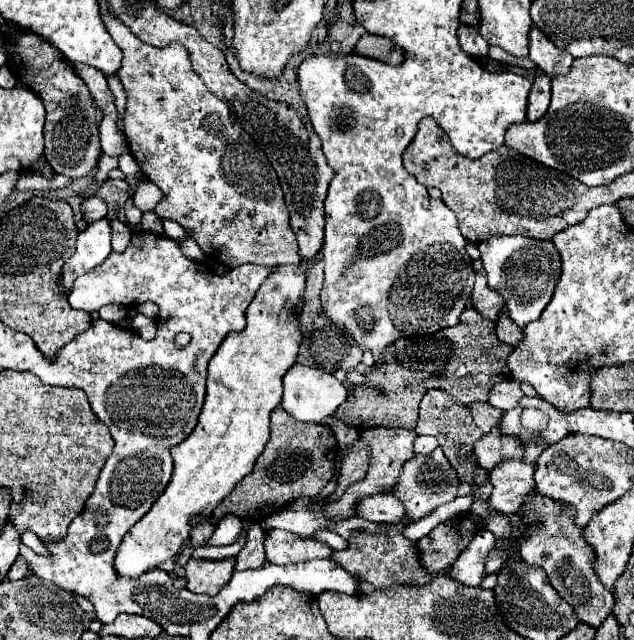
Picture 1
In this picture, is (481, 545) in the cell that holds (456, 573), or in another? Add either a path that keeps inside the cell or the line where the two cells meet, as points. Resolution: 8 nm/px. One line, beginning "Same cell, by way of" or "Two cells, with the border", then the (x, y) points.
Same cell, by way of (474, 550)

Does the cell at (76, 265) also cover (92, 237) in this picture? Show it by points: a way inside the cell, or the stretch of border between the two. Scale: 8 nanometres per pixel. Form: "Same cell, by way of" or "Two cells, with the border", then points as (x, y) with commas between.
Same cell, by way of (81, 248)

